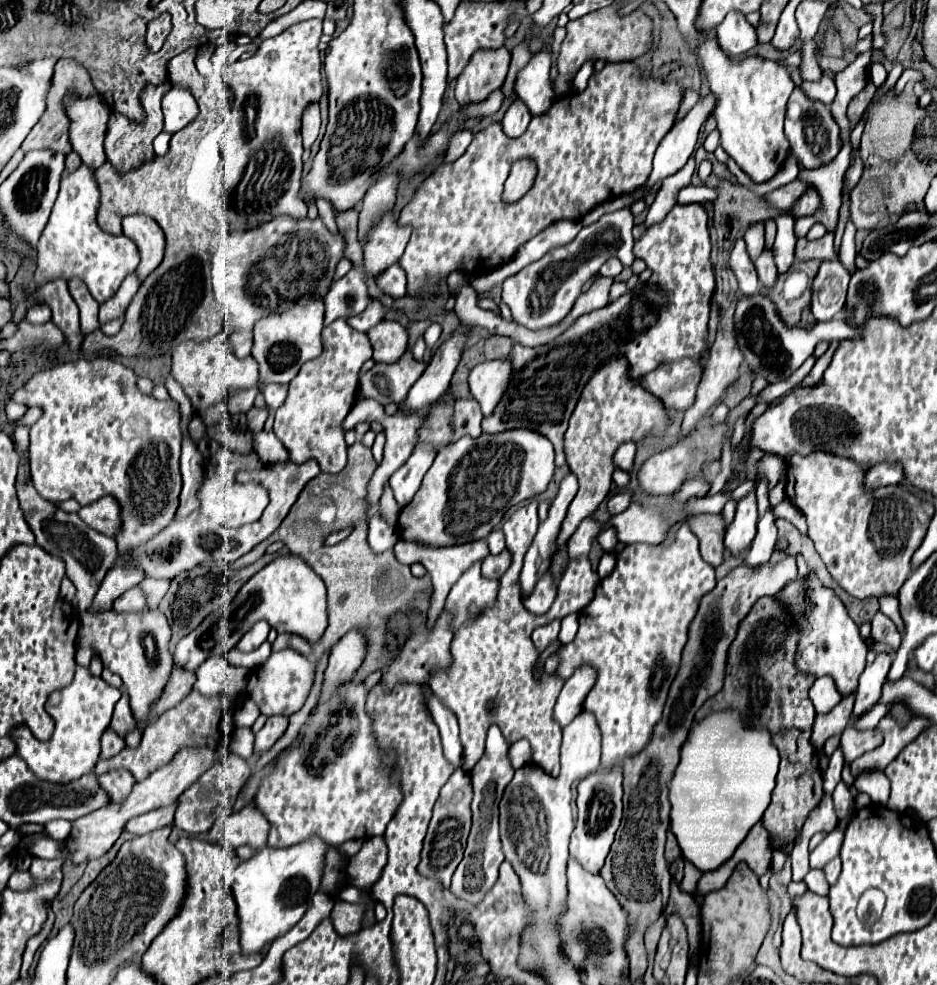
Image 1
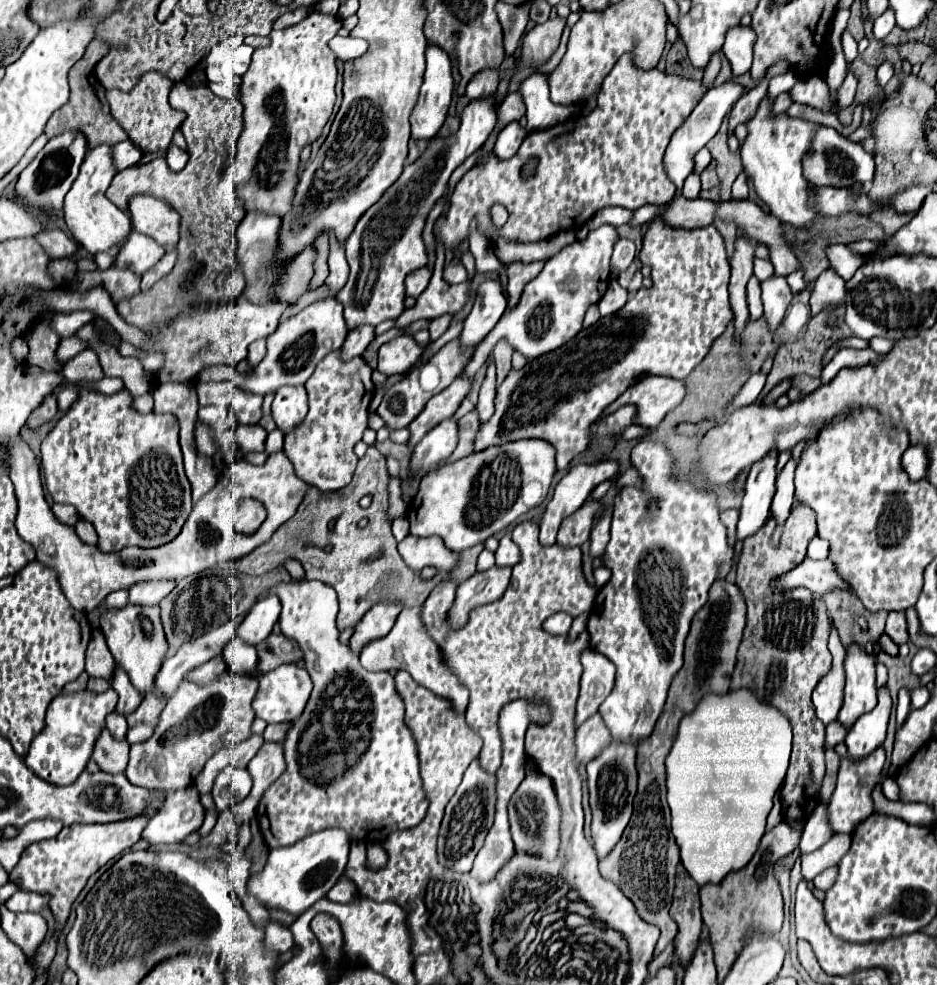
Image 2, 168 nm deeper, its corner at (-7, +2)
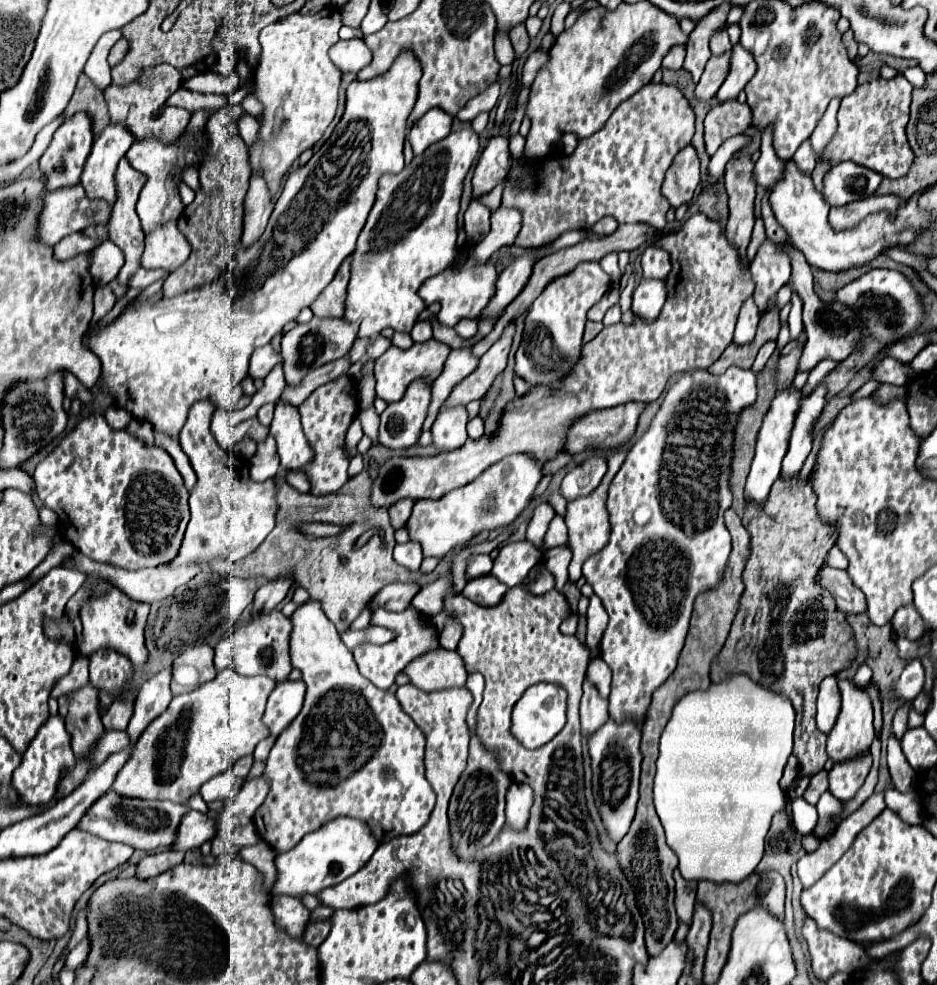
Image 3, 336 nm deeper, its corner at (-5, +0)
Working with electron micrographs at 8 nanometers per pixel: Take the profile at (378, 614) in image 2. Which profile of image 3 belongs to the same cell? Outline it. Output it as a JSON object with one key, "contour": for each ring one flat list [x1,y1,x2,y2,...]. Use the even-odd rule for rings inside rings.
{"contour":[[392,583,386,585,370,603,372,611,376,611,376,607,388,607,388,611,404,611,412,597,420,591,420,585,416,583]]}

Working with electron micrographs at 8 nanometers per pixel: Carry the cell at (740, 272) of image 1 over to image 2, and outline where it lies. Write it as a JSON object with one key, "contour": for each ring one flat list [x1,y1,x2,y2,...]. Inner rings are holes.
{"contour":[[752,275,748,281,748,309,750,309,750,319,758,319,762,315,760,281,756,279,756,275]]}

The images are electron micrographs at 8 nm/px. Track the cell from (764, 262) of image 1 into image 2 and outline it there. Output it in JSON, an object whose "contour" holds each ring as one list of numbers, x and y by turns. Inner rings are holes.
{"contour":[[772,275,770,279,762,281,762,301,766,321,770,329,776,329,786,313,788,303,792,301,792,291,782,275]]}

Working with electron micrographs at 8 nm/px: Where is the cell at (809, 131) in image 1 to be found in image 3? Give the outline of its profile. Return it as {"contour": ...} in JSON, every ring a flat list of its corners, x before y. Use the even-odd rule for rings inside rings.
{"contour":[[840,163,840,167,832,167,828,175,824,177,824,199,832,207,842,207,858,199,866,199,876,193,876,189,882,183,882,175,876,175,874,171,868,171,866,167,858,167,856,163]]}

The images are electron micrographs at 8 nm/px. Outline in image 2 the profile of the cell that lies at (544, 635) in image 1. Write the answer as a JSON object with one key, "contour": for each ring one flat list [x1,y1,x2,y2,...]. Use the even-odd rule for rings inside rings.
{"contour":[[556,613,544,621,542,629,552,635,568,635,570,625,572,625,572,617,568,613]]}

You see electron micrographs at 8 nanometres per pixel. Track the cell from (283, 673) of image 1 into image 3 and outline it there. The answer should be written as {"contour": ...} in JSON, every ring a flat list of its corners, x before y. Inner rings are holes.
{"contour":[[282,681,276,685,272,695,268,697,264,723,270,729,272,737,278,737,288,723,292,723,294,715,300,713,304,701,304,681]]}

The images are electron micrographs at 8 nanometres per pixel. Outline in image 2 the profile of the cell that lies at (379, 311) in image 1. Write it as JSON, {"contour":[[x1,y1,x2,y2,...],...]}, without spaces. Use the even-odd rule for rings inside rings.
{"contour":[[360,325,352,331,348,331,346,341,342,345,342,359,362,355,364,349,372,343,372,339,374,339,374,327,372,325]]}

